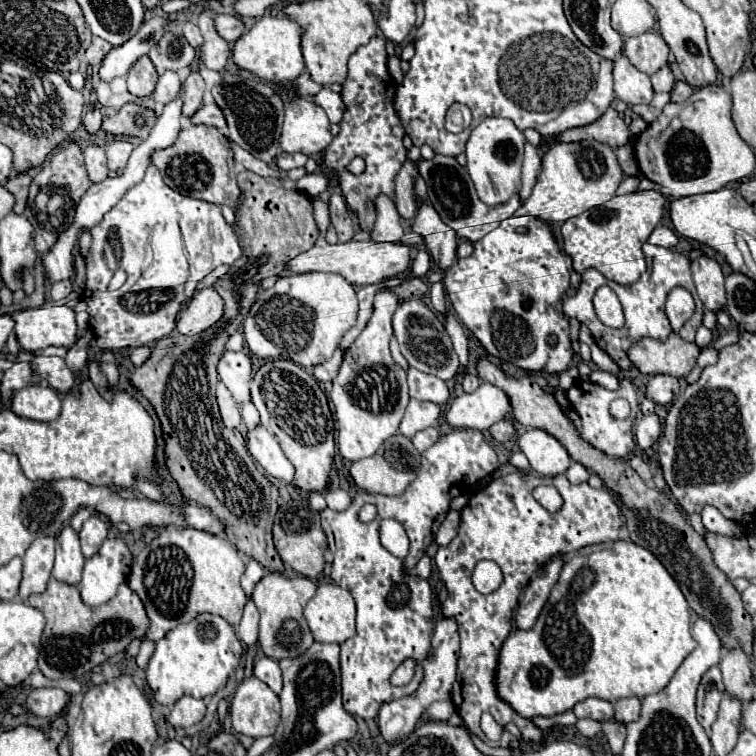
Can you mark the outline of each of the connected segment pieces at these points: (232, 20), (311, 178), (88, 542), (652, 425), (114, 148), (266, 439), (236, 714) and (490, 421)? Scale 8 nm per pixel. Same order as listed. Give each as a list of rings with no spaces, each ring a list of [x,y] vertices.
[[[217,15],[215,25],[219,35],[229,43],[235,43],[245,31],[245,23],[241,21],[239,15]]]
[[[309,173],[309,175],[305,175],[305,177],[301,177],[297,181],[297,189],[303,195],[315,197],[315,195],[319,195],[319,193],[323,193],[327,189],[327,181],[329,181],[329,177],[323,175],[323,173]]]
[[[91,515],[81,531],[79,531],[79,539],[81,539],[81,549],[83,549],[83,555],[85,559],[93,557],[97,551],[99,551],[99,545],[103,543],[103,539],[107,537],[107,523],[95,515]]]
[[[643,415],[635,423],[635,441],[641,449],[649,449],[653,443],[657,443],[661,435],[661,425],[657,415]]]
[[[117,139],[117,141],[109,143],[109,145],[105,147],[109,169],[111,169],[111,171],[121,171],[121,169],[125,169],[131,151],[133,151],[133,143],[129,143],[129,141],[125,141],[125,139]]]
[[[257,425],[255,429],[247,431],[247,447],[255,461],[275,479],[283,479],[291,483],[293,479],[293,465],[283,455],[279,443],[263,425]]]
[[[249,677],[239,683],[229,707],[229,717],[237,733],[255,739],[273,735],[279,725],[279,715],[279,697],[267,685],[263,685],[263,681]]]
[[[481,383],[477,391],[455,397],[447,421],[455,429],[487,431],[507,415],[511,415],[509,395],[493,383]]]

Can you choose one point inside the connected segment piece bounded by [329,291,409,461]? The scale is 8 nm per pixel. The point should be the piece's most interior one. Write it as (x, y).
(370, 396)

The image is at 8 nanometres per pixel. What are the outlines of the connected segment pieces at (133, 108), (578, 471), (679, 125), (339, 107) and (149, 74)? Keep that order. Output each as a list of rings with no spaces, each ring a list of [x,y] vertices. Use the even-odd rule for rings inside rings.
[[[127,103],[117,113],[103,119],[103,131],[109,135],[125,135],[145,139],[153,127],[155,113],[137,105]]]
[[[573,463],[573,465],[567,469],[565,477],[567,477],[571,483],[579,485],[579,483],[585,483],[585,481],[589,479],[589,471],[587,471],[583,465],[577,465],[577,463]]]
[[[707,85],[703,89],[695,89],[695,93],[685,101],[681,111],[669,121],[669,125],[655,135],[653,125],[637,137],[635,155],[639,161],[639,169],[643,175],[661,185],[661,193],[667,199],[679,199],[697,193],[709,193],[725,187],[731,181],[739,181],[749,177],[755,169],[755,155],[751,147],[739,137],[733,121],[731,121],[731,95],[719,85]]]
[[[323,87],[323,89],[313,97],[313,101],[315,101],[319,107],[325,109],[325,113],[327,113],[327,117],[329,117],[331,123],[339,123],[339,121],[341,121],[345,107],[343,107],[343,101],[341,101],[341,95],[339,95],[339,93],[333,93],[331,89]]]
[[[141,57],[133,65],[127,85],[129,85],[129,93],[135,97],[149,97],[155,91],[157,73],[155,73],[155,67],[151,65],[149,57]]]

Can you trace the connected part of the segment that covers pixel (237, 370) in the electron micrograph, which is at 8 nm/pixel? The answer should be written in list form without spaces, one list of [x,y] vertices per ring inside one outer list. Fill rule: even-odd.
[[[225,351],[217,365],[219,379],[227,385],[231,395],[239,405],[249,401],[249,385],[251,385],[251,359],[245,351]]]

